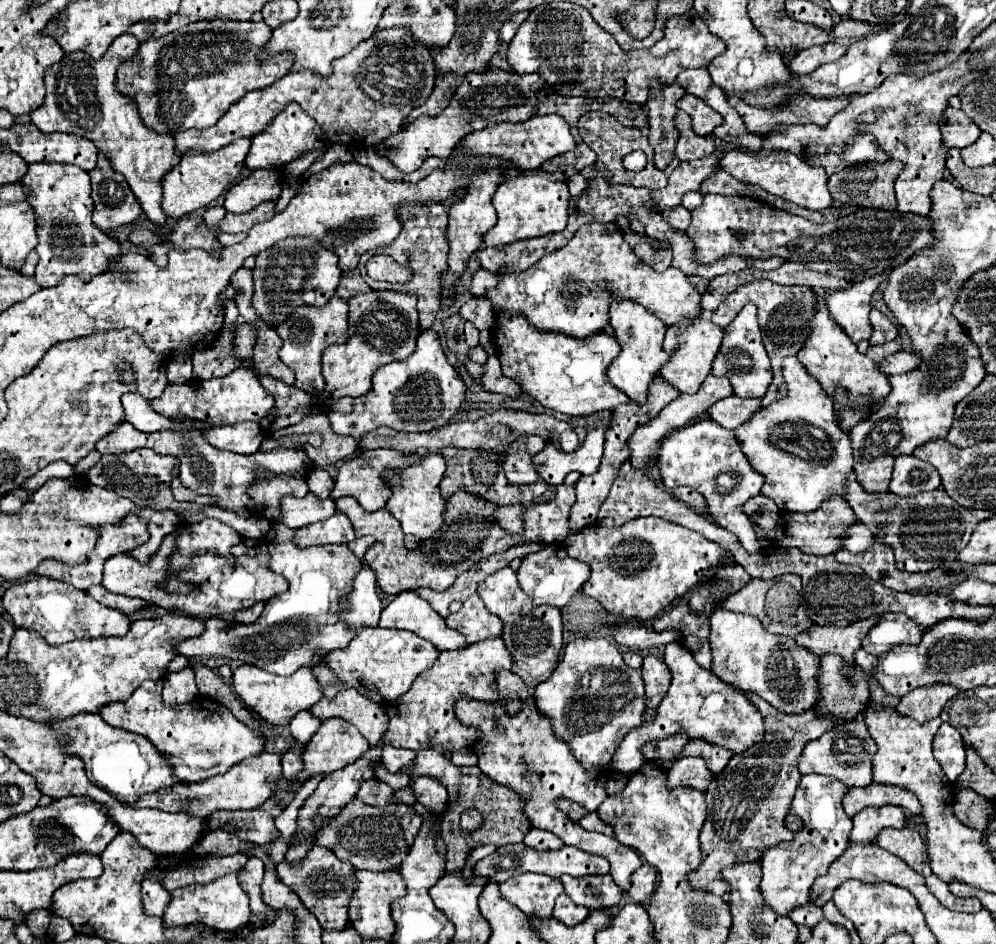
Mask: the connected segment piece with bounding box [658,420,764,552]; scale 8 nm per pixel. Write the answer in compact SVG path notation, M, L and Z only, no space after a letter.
M698 420L694 424L688 424L686 428L680 428L678 432L670 432L670 436L662 440L662 446L658 450L658 466L662 484L668 490L674 490L678 486L694 488L704 496L708 514L716 520L716 524L734 532L748 552L760 550L754 524L748 520L748 516L734 516L734 512L740 510L748 498L760 494L764 478L756 470L752 470L730 430L718 426L712 420Z

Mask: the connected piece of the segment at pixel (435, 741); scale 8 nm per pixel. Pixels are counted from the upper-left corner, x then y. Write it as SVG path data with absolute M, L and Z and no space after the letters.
M500 638L470 644L464 650L440 652L434 666L414 680L410 692L402 694L398 700L386 706L388 730L382 736L380 746L392 744L394 748L412 750L436 748L442 753L474 746L478 742L478 728L464 728L464 724L458 724L458 718L454 716L454 704L462 696L470 696L472 700L482 702L496 702L498 688L494 688L494 672L498 672L498 668L512 668L510 652Z

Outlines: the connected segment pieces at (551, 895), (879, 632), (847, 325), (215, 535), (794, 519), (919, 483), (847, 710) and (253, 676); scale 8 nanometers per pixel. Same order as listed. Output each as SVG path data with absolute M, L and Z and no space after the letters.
M522 874L500 884L502 898L516 904L526 914L536 914L542 918L552 916L554 900L562 892L560 878L550 878L544 874Z
M882 614L876 626L862 640L862 648L874 656L880 656L898 644L918 644L920 638L920 626L908 616Z
M888 272L882 276L864 278L862 282L850 284L844 290L838 290L826 298L830 316L844 328L844 332L850 336L852 342L868 340L872 334L872 324L868 320L870 314L870 300L876 288L884 282Z
M202 520L198 524L190 524L176 540L176 554L170 558L172 570L178 572L180 568L186 568L196 550L216 550L218 556L234 562L230 548L240 540L240 534L220 520Z
M830 496L830 500L822 502L822 508L808 512L808 514L798 514L798 512L782 512L778 520L778 528L774 534L774 540L782 548L798 548L804 554L814 554L814 556L826 556L826 554L836 554L840 550L840 540L846 536L846 528L850 524L856 524L856 516L852 508L848 506L842 496Z
M916 456L896 458L890 492L898 496L914 496L918 492L928 492L936 488L940 488L940 474L932 464L918 460Z
M824 654L820 664L820 694L822 698L816 704L816 710L822 714L832 714L838 720L854 720L862 714L866 700L870 696L868 676L856 666L848 672L850 678L842 676L842 660L836 654Z
M244 664L234 672L232 680L234 680L234 690L244 700L244 704L252 708L256 714L260 714L260 718L276 726L286 726L290 722L290 716L294 716L294 712L308 710L322 698L322 690L310 668L300 668L290 676L276 676L264 672L262 668Z

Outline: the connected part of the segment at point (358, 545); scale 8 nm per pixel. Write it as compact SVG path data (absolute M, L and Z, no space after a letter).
M362 536L362 538L352 540L352 542L348 544L348 548L350 548L350 550L352 550L352 552L358 556L358 558L364 558L366 550L368 550L372 544L376 544L374 536Z

